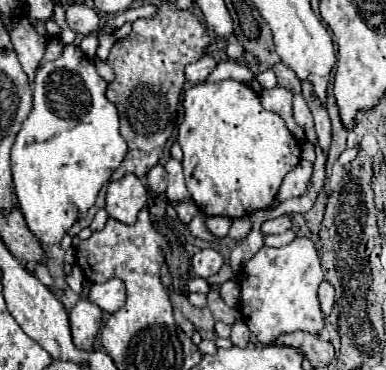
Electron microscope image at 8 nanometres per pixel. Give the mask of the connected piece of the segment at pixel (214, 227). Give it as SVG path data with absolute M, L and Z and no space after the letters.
M213 216L207 219L207 229L213 235L217 235L217 237L225 237L227 231L229 231L229 227L231 227L231 219L227 219L227 217Z

